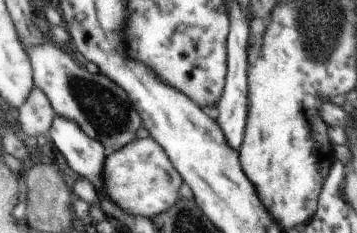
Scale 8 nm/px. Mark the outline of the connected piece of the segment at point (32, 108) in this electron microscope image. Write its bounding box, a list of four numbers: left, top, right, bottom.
[17,86,57,137]

